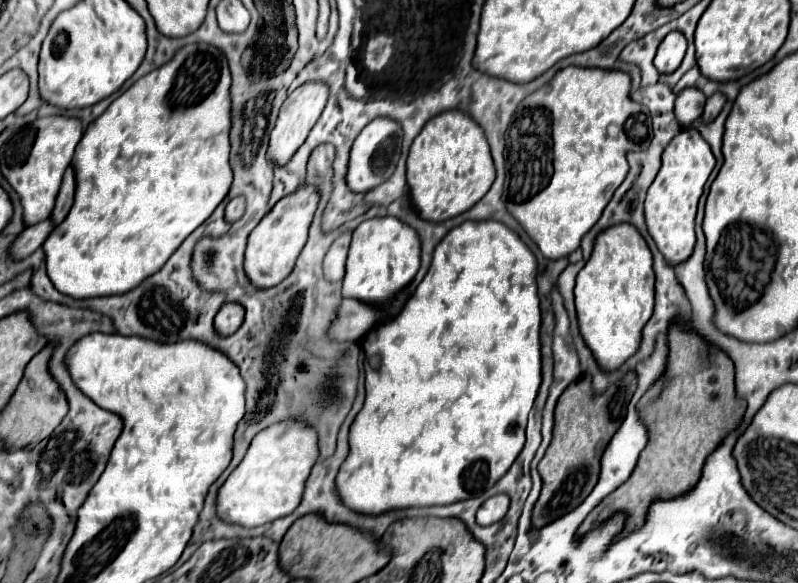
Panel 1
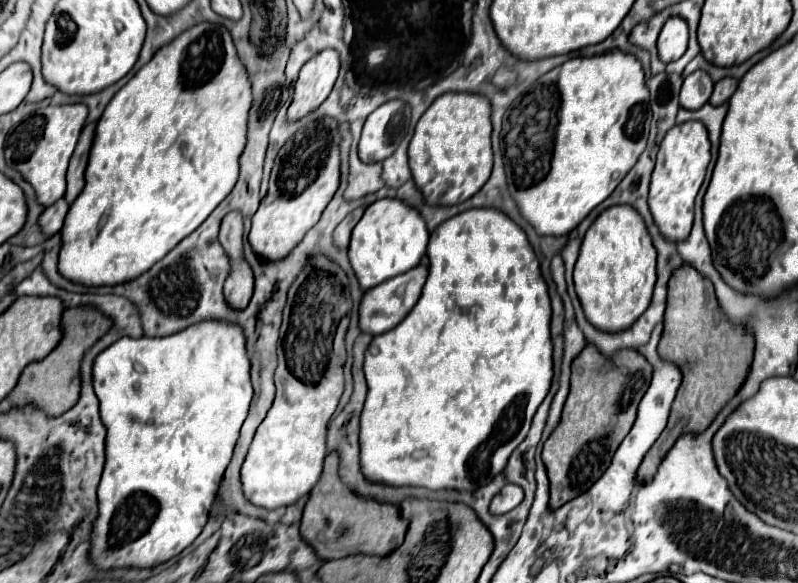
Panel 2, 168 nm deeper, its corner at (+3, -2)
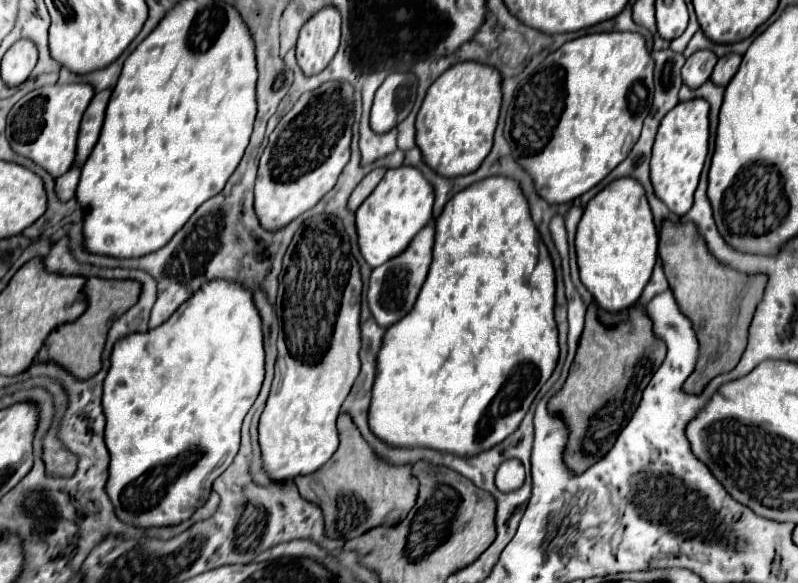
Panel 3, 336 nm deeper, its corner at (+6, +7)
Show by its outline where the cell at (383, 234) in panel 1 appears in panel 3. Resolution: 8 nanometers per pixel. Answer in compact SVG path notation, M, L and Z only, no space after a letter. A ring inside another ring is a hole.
M400 166L384 174L374 192L356 210L358 246L360 254L370 264L370 268L382 266L384 262L400 256L410 246L414 236L430 222L432 202L434 202L432 186L426 182L418 168Z

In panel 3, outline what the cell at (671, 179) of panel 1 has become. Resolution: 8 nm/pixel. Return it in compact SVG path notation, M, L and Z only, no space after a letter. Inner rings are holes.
M688 100L674 106L664 118L656 134L652 160L650 160L650 180L656 198L660 198L670 212L684 216L694 202L694 190L708 154L708 102Z

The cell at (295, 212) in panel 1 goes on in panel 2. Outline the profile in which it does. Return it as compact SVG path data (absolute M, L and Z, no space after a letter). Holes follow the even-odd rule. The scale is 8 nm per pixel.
M321 117L319 121L303 125L279 149L269 177L267 195L253 215L253 225L249 233L249 243L257 255L269 261L283 259L319 221L323 209L339 189L339 143L341 133L337 121L333 117Z

